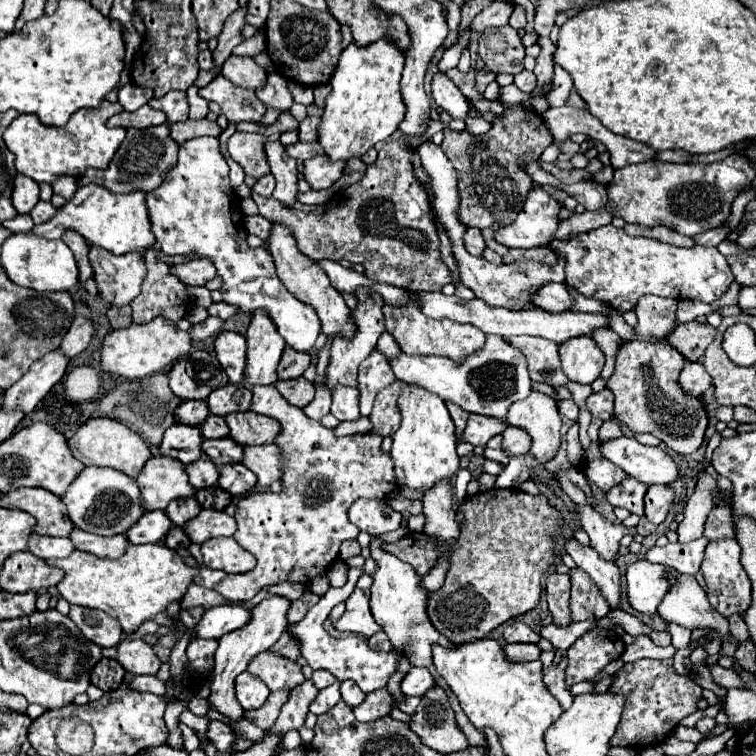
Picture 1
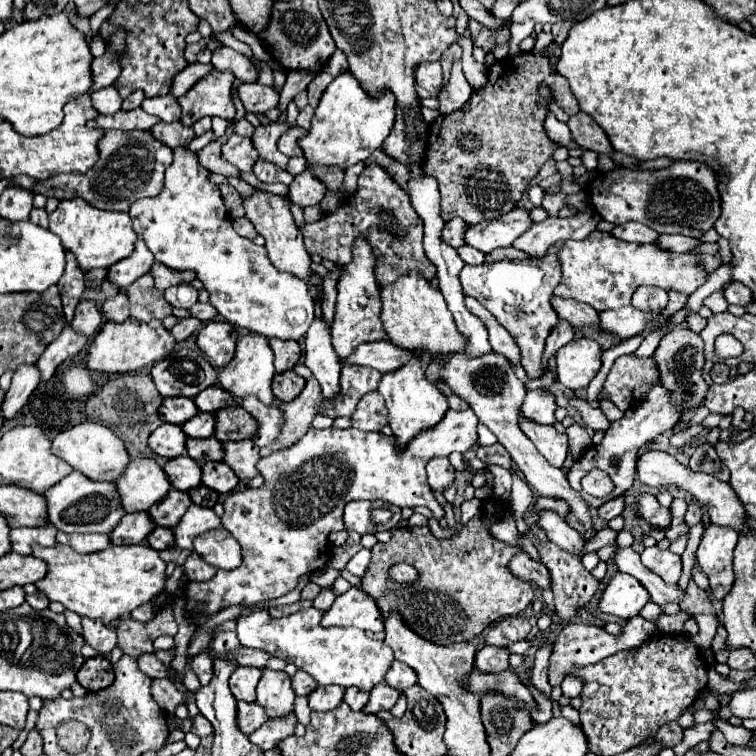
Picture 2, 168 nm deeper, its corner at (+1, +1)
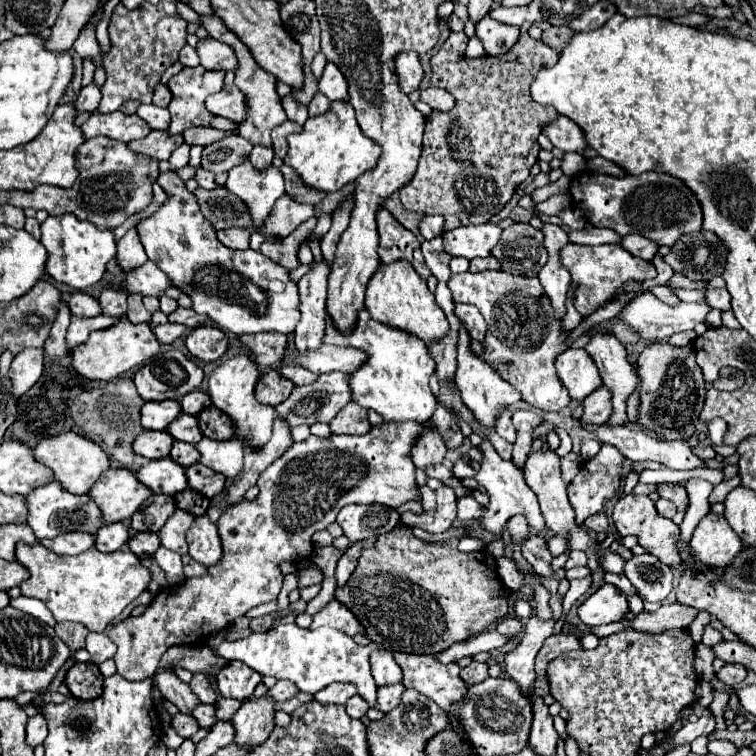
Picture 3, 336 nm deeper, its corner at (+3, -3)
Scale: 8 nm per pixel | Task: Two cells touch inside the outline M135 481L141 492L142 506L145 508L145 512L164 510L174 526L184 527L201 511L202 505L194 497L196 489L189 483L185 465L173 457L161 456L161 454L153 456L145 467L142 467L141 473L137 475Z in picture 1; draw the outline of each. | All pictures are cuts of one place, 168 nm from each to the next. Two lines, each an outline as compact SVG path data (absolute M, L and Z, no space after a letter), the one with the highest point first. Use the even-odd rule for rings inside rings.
M153 456L135 481L146 511L165 510L175 499L194 496L196 489L189 483L185 465L173 457Z
M185 496L184 499L175 499L172 503L169 503L164 513L168 515L174 526L184 527L187 522L191 522L191 519L199 515L201 508L202 505L197 498Z

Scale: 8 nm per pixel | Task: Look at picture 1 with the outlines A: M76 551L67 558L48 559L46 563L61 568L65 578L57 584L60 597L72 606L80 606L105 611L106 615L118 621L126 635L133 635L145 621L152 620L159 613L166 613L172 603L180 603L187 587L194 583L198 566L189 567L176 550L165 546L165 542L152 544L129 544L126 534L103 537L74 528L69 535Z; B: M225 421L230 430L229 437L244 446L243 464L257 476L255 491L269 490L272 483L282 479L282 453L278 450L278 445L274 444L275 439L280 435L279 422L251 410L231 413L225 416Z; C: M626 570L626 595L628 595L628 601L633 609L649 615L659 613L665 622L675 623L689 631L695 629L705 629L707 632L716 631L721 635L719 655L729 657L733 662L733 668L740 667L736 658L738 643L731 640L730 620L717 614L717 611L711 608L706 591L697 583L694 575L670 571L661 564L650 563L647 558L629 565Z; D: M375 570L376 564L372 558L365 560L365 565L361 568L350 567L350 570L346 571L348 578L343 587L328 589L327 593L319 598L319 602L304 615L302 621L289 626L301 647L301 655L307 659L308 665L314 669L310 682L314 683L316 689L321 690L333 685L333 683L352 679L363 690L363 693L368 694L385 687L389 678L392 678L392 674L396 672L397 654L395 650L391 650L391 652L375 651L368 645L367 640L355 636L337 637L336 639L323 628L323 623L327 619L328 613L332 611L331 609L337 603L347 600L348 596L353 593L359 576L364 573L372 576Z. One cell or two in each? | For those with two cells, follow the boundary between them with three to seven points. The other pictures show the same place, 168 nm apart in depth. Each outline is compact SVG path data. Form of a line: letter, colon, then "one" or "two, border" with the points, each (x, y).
A: two, border (130, 544), (117, 558), (96, 556), (85, 550), (76, 550)
B: two, border (273, 444), (265, 443), (244, 446)
C: two, border (682, 574), (660, 601), (656, 612)
D: two, border (314, 670), (326, 669), (337, 681)

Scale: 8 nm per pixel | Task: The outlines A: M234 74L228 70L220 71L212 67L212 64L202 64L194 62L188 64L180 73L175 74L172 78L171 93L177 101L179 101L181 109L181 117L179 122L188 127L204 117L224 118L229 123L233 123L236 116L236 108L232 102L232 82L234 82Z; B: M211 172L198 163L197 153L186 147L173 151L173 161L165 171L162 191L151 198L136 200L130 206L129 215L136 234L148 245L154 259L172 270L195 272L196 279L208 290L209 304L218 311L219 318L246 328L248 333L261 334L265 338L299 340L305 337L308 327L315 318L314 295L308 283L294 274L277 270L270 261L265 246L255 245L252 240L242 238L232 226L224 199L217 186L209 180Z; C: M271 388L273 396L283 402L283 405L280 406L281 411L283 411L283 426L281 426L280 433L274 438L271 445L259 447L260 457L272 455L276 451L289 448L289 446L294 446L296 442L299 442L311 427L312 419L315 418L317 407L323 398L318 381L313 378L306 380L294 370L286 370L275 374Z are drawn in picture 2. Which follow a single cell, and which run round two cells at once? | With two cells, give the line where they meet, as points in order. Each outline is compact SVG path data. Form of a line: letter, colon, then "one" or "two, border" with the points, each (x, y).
A: two, border (212, 68), (190, 89), (176, 98)
B: one
C: two, border (307, 380), (302, 389), (290, 401), (283, 403)

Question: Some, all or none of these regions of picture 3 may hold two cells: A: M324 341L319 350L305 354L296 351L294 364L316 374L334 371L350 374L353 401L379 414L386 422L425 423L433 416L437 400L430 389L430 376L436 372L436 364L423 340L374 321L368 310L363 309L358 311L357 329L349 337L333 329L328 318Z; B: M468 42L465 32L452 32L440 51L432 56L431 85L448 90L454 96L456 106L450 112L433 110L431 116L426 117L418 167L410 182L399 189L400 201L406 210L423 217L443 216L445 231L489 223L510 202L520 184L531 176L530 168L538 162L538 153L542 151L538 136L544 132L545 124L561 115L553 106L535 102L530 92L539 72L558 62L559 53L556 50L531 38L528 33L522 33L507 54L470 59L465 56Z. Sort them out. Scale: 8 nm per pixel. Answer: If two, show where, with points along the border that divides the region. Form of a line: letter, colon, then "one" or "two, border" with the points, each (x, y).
A: two, border (325, 343), (349, 344), (360, 348), (364, 352), (368, 357), (365, 363), (350, 374)
B: one

